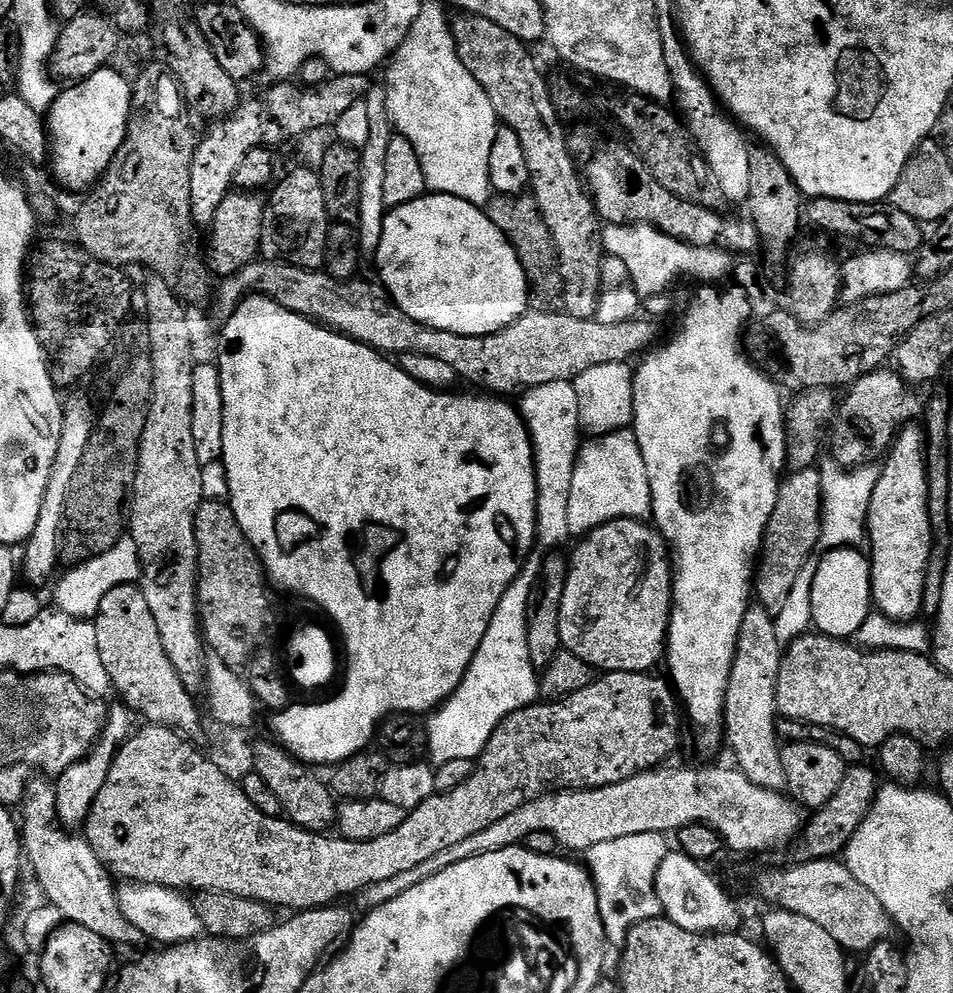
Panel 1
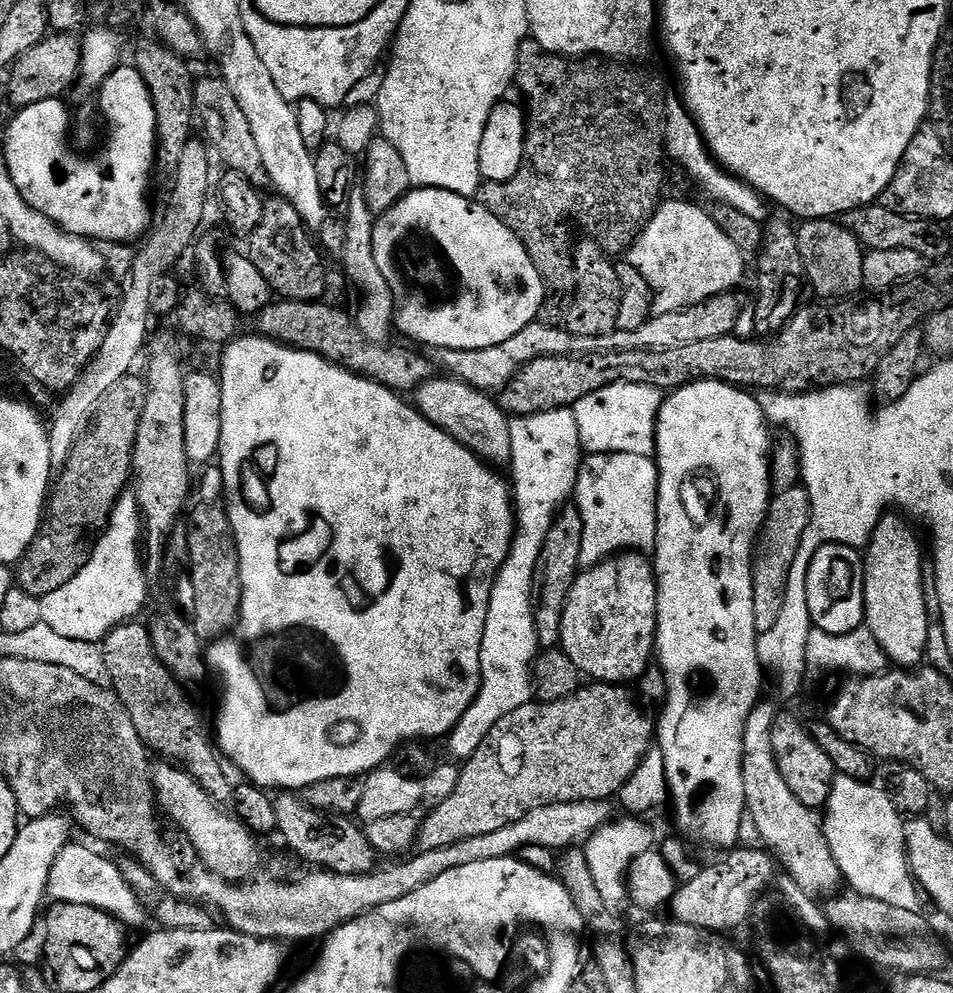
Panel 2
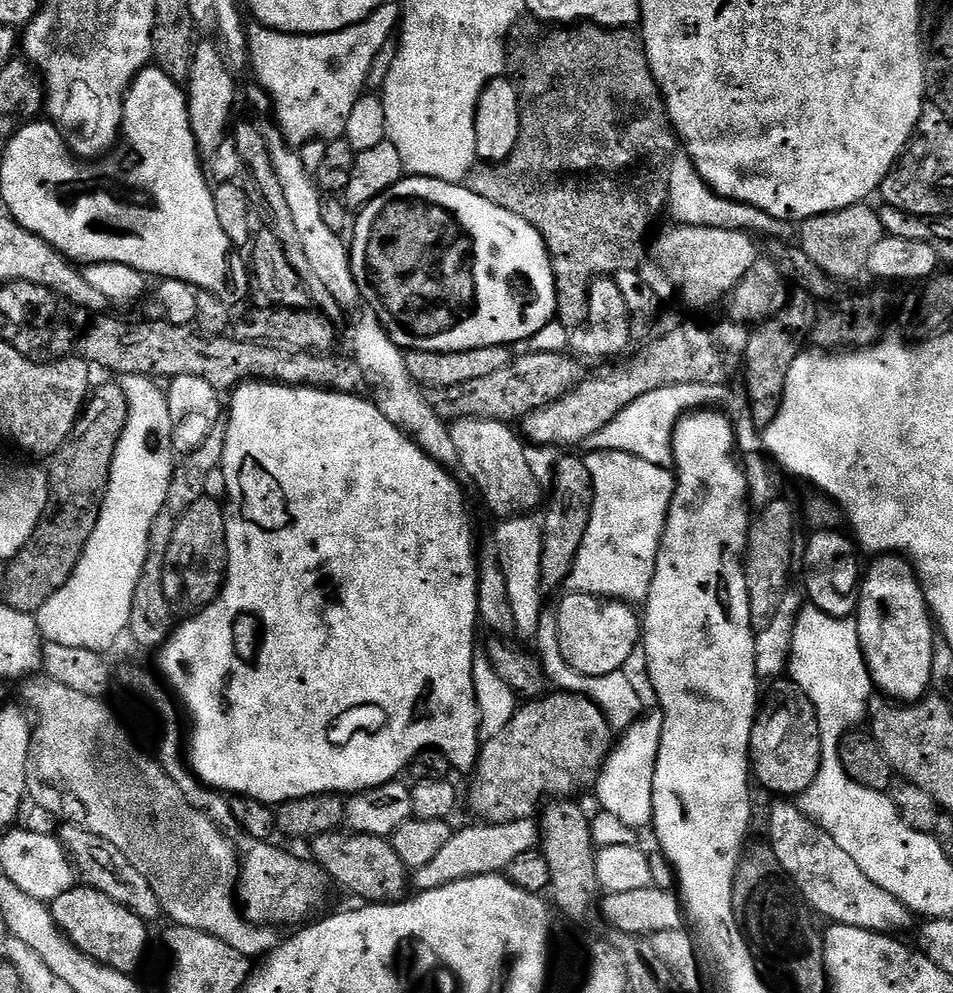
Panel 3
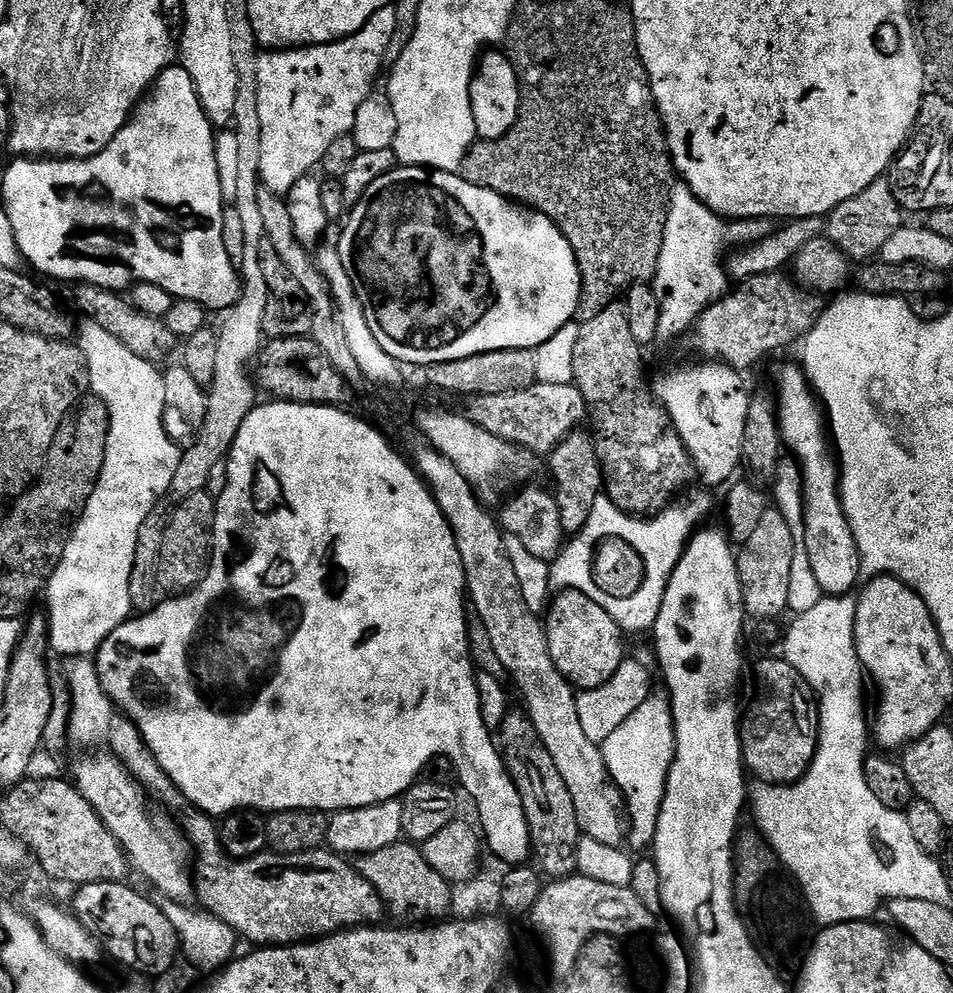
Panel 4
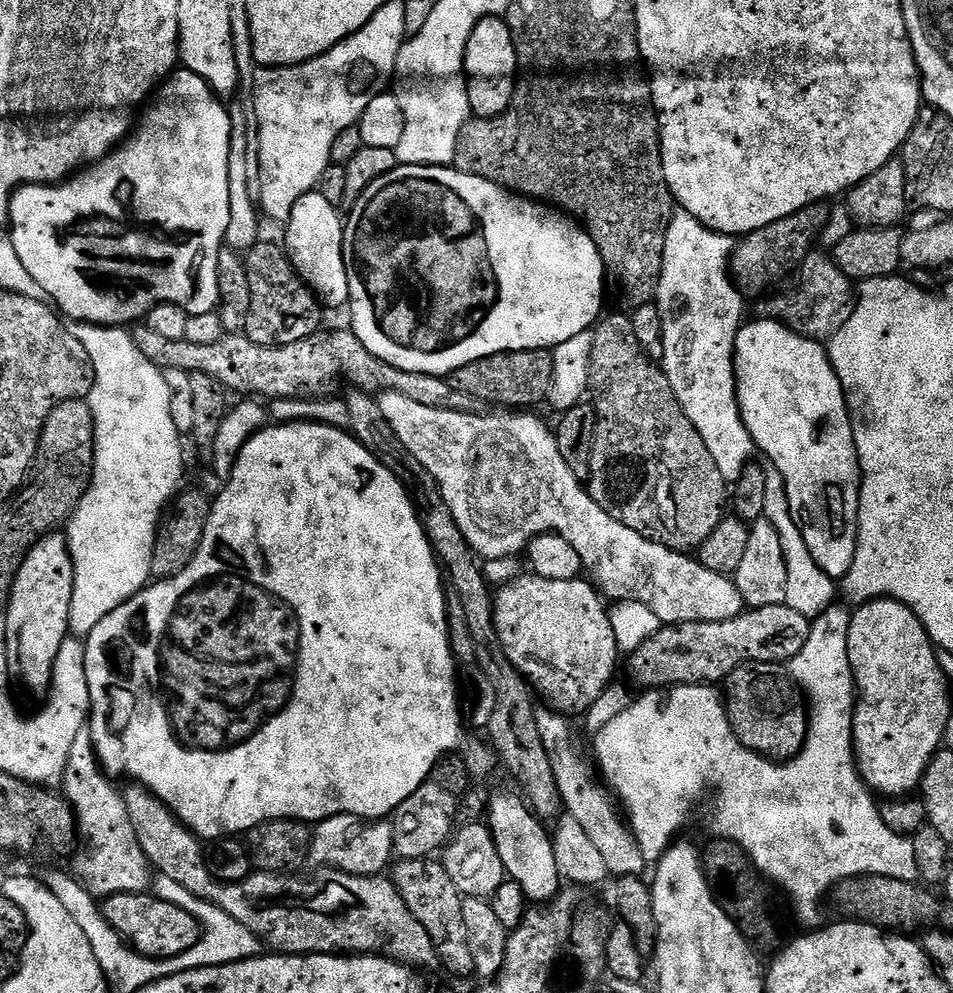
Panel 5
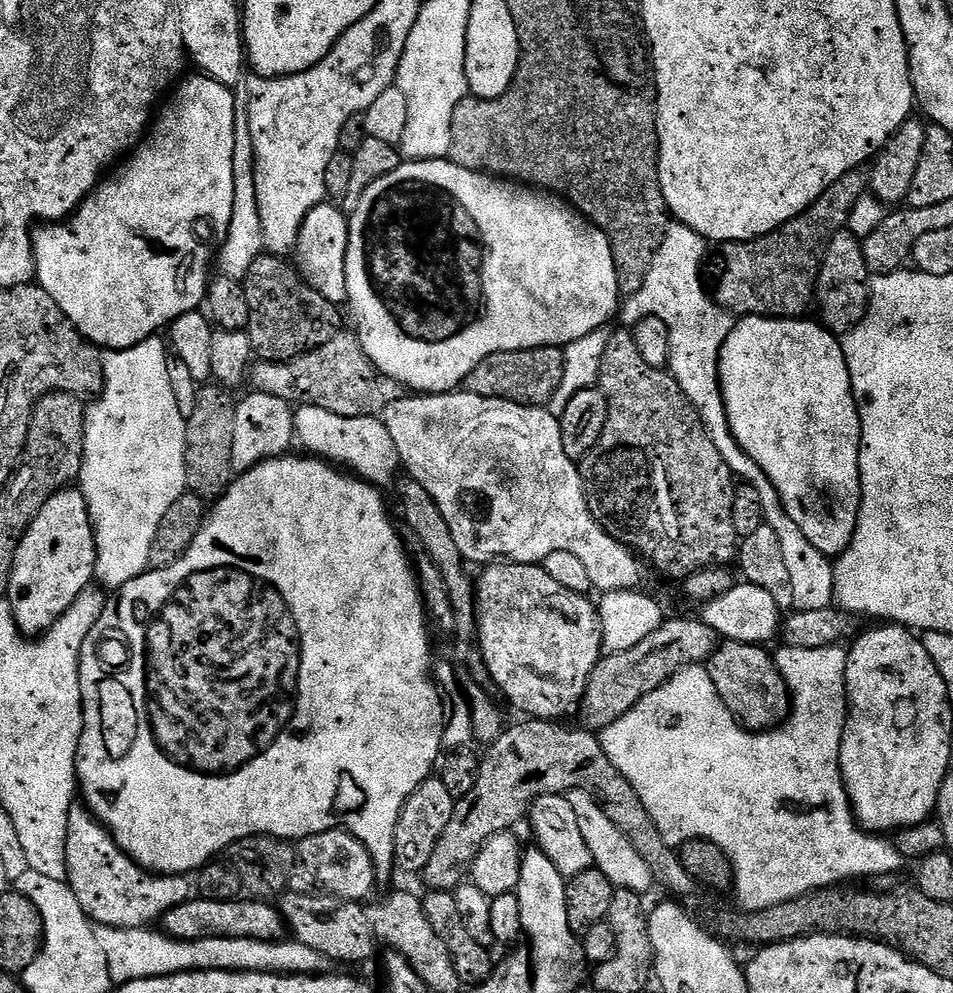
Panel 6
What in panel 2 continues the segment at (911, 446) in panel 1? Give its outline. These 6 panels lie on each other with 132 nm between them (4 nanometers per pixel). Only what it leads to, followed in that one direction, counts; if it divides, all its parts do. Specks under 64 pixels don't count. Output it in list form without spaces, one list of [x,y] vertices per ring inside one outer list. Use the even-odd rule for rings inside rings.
[[[885,514],[866,545],[864,619],[887,659],[912,670],[923,661],[928,648],[928,600],[924,597],[924,552],[915,530],[900,516]]]

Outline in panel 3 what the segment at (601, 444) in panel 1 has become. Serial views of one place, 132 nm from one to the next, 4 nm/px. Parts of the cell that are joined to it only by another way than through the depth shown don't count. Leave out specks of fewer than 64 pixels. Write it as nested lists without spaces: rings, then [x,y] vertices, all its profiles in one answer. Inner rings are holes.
[[[589,451],[587,455],[583,457],[583,462],[592,475],[594,502],[590,514],[590,526],[586,530],[586,538],[582,538],[582,550],[578,550],[574,570],[568,576],[567,591],[581,592],[605,600],[647,601],[656,569],[660,539],[664,537],[664,528],[668,524],[668,511],[676,493],[678,483],[676,473],[663,463],[643,460],[631,456],[629,452]]]

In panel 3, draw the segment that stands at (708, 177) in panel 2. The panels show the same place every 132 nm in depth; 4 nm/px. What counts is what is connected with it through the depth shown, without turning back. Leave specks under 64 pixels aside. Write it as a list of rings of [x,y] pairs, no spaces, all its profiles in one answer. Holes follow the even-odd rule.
[[[681,150],[677,158],[678,166],[673,171],[670,183],[670,194],[668,195],[667,211],[677,225],[689,224],[695,228],[721,228],[722,230],[734,230],[735,232],[746,232],[757,234],[761,232],[764,236],[776,236],[772,238],[784,238],[790,228],[789,221],[779,220],[762,210],[758,210],[749,204],[743,204],[737,200],[727,200],[719,196],[705,180],[698,174],[694,162],[688,157],[687,151]]]

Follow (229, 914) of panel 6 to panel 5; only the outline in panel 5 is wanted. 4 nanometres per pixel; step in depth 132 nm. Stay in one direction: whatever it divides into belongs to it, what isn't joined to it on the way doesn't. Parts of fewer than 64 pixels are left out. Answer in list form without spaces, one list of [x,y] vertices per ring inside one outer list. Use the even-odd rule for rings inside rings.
[[[148,892],[114,894],[103,901],[102,911],[106,922],[118,930],[124,943],[131,944],[135,952],[155,960],[174,958],[186,954],[200,940],[202,931],[196,920],[196,912],[164,899],[163,895],[152,896]]]

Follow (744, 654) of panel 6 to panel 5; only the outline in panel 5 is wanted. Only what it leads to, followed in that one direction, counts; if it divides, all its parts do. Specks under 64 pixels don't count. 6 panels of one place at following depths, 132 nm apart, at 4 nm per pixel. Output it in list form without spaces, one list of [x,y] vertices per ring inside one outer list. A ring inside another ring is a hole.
[[[754,662],[738,666],[723,681],[722,695],[728,710],[728,725],[742,746],[773,762],[792,760],[802,750],[808,737],[809,705],[804,689],[785,665]]]

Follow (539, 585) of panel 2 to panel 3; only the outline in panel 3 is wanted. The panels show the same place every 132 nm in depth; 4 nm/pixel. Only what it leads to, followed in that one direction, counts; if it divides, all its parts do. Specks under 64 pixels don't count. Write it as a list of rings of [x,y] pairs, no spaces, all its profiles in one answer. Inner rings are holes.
[[[568,454],[565,460],[556,466],[556,481],[552,484],[552,497],[547,497],[548,513],[542,516],[544,537],[542,538],[542,562],[540,563],[540,587],[563,589],[568,583],[568,576],[574,570],[578,550],[582,550],[582,538],[590,526],[590,514],[594,502],[592,475],[583,459],[576,454]]]

